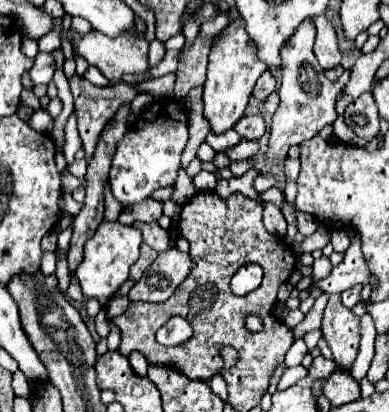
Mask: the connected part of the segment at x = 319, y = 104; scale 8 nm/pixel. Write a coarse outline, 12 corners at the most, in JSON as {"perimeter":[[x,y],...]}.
{"perimeter":[[309,18],[281,48],[281,104],[265,160],[333,124],[337,92],[313,54]]}

